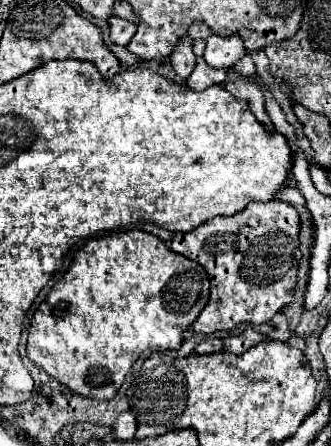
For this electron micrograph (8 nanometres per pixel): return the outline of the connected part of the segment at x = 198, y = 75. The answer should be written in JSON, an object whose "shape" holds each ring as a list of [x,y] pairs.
{"shape":[[[197,58],[197,66],[187,78],[187,86],[191,90],[205,90],[211,84],[223,86],[227,80],[227,70],[215,70],[203,62],[203,58]]]}

